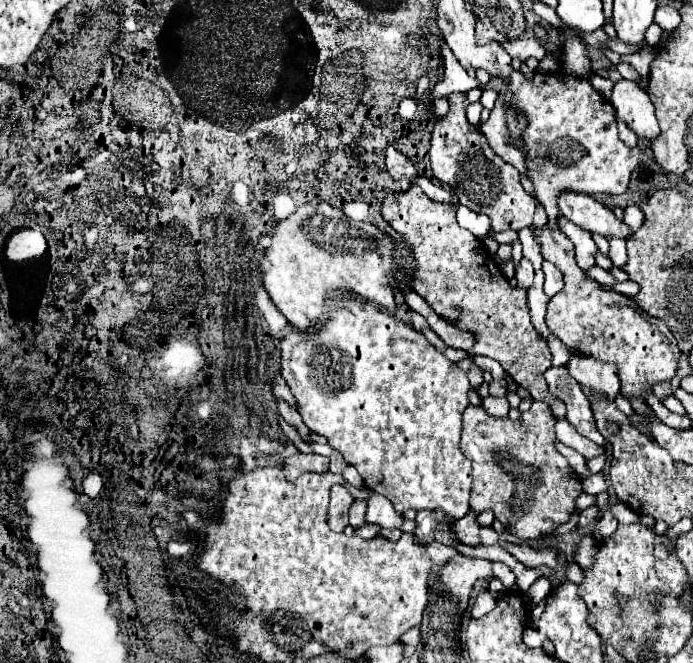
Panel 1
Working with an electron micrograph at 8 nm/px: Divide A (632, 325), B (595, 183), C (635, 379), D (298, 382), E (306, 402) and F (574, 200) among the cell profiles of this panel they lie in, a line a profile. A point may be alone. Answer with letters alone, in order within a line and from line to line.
A C
B
D E
F

